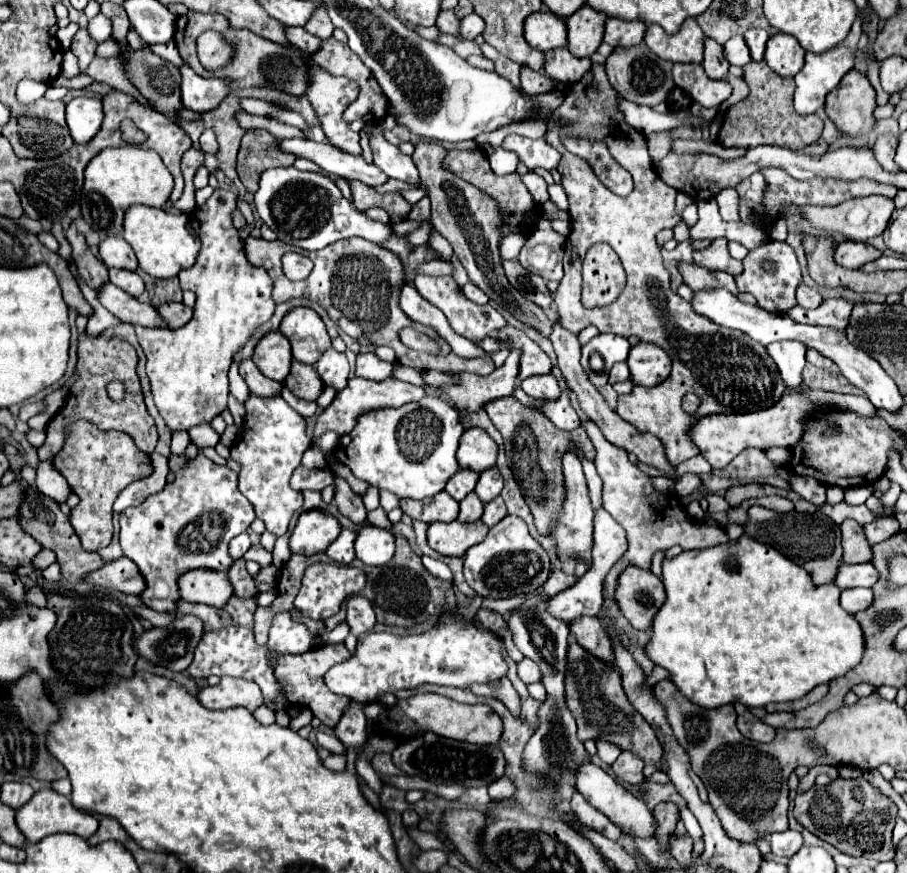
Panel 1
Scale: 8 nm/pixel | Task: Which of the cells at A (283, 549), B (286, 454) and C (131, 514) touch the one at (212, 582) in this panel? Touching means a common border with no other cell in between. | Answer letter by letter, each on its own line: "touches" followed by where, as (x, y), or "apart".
A: apart
B: apart
C: touches (195, 568)

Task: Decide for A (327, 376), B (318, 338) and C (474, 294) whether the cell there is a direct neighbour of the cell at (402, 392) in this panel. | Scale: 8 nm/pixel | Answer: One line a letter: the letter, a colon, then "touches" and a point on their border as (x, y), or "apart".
A: touches (345, 385)
B: apart
C: apart

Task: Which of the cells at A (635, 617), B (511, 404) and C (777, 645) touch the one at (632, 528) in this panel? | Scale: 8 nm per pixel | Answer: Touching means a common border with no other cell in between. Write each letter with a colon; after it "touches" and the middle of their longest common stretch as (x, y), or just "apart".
A: touches (640, 566)
B: touches (590, 440)
C: touches (707, 547)

